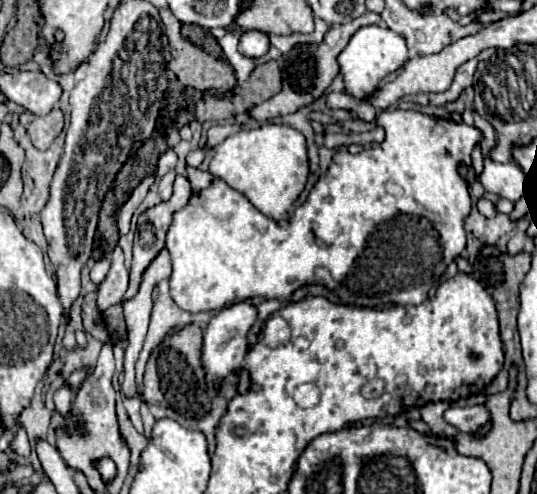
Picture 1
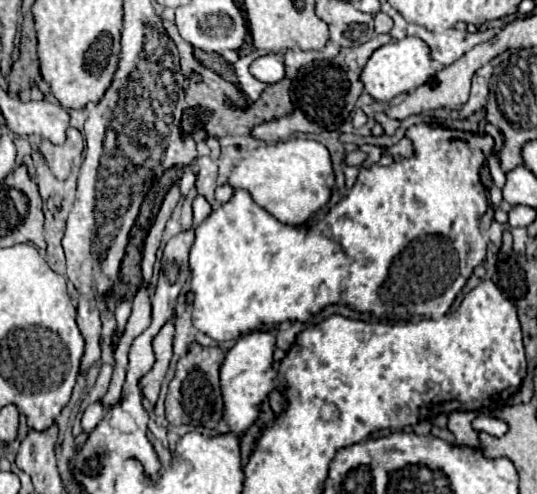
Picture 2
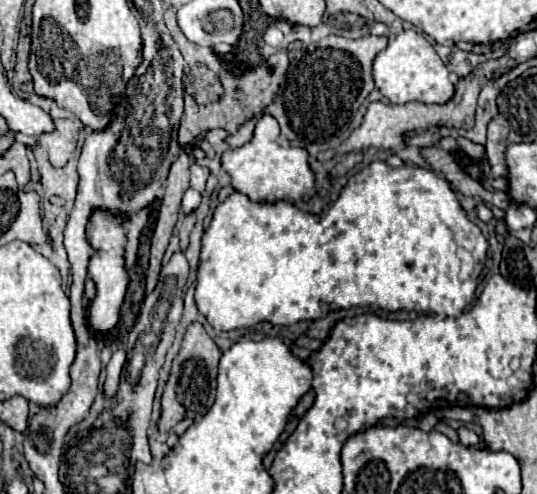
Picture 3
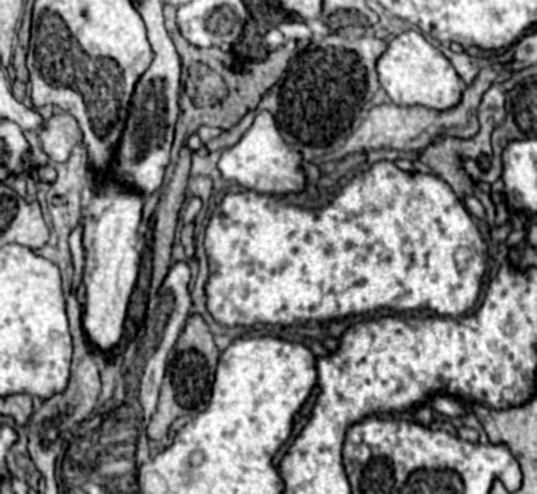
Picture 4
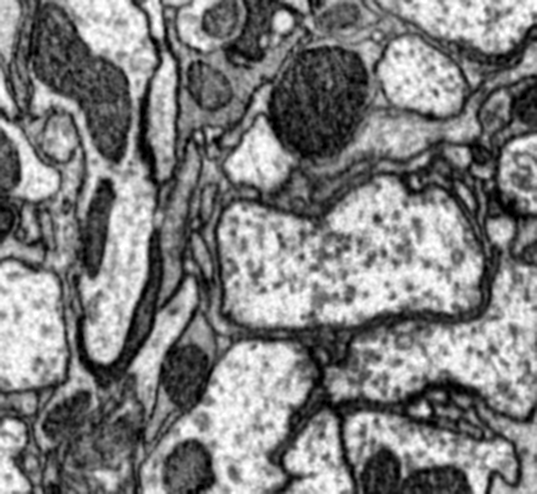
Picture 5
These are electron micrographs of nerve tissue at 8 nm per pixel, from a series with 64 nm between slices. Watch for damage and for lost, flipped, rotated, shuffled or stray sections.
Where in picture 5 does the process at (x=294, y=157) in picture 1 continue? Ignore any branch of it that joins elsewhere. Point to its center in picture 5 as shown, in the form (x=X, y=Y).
(x=264, y=163)

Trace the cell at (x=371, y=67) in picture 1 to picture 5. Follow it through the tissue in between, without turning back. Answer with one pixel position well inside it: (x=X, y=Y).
(x=416, y=76)

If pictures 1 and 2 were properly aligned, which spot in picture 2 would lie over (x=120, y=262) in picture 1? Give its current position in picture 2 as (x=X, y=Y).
(x=143, y=292)

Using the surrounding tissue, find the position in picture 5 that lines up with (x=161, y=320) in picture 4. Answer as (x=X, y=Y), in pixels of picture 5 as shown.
(x=164, y=325)

